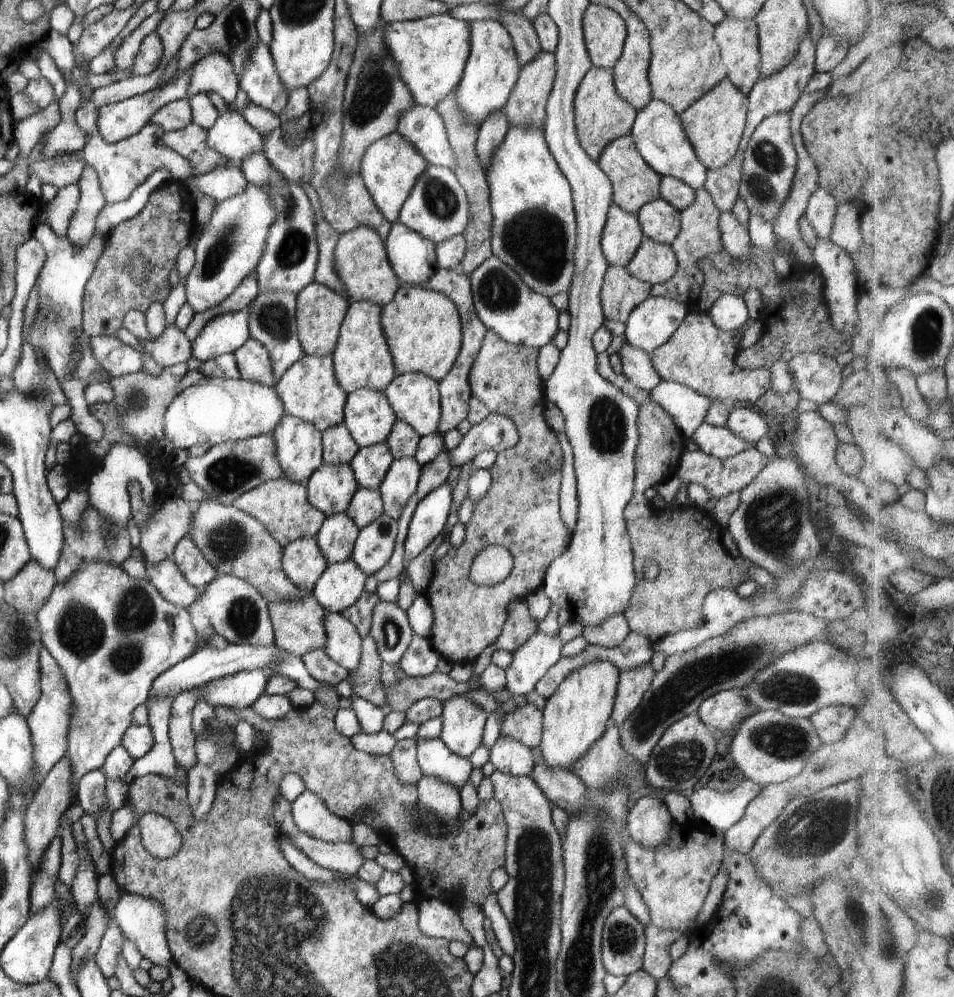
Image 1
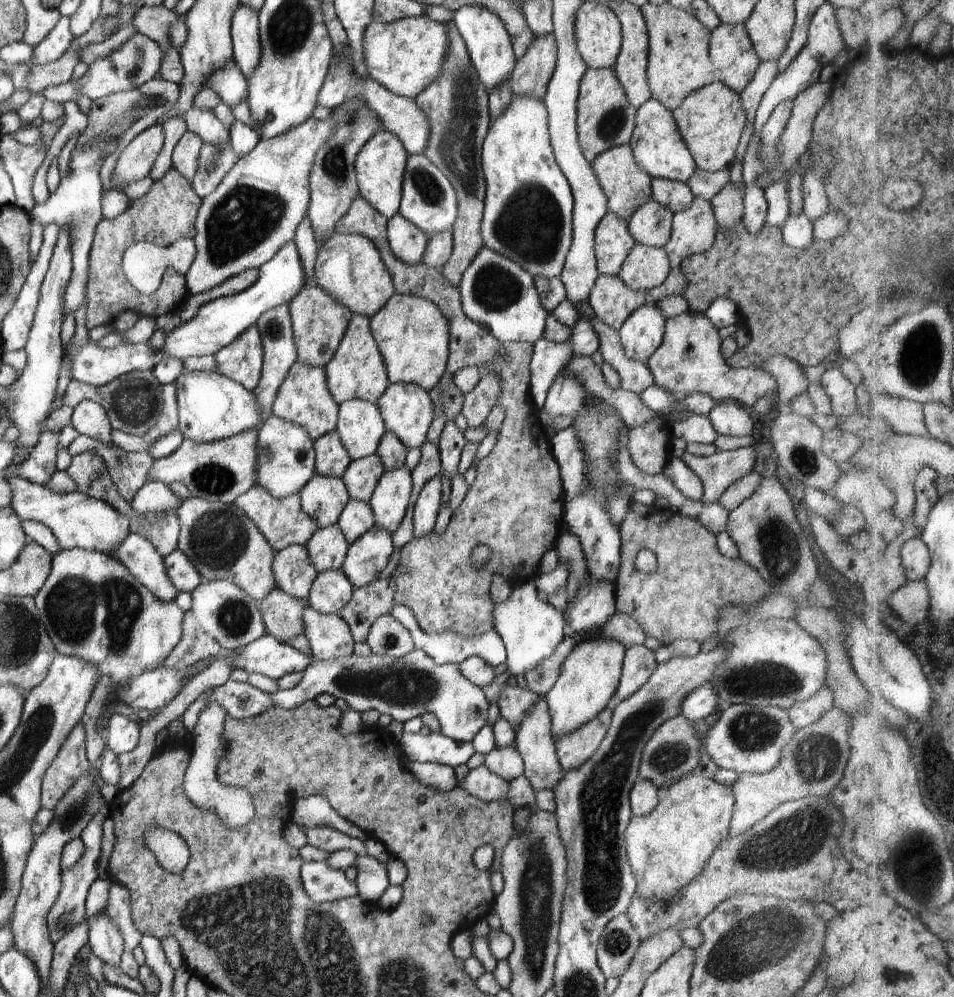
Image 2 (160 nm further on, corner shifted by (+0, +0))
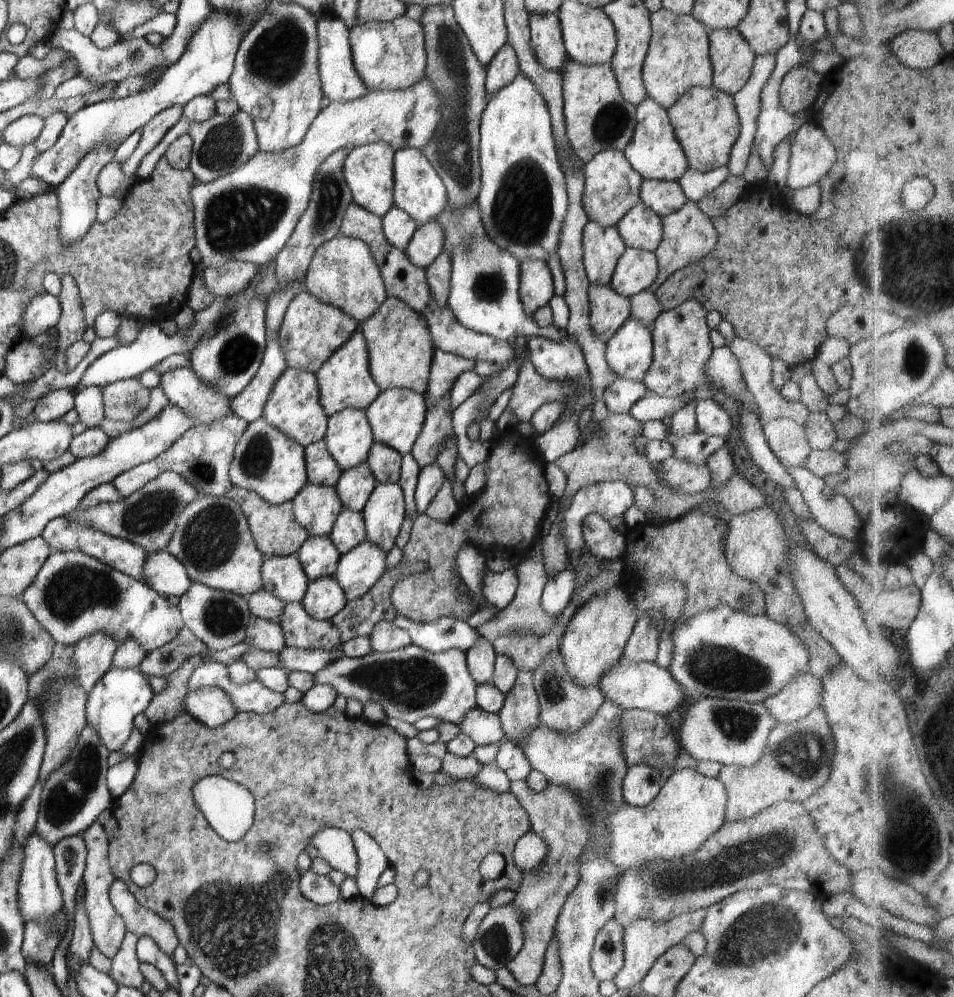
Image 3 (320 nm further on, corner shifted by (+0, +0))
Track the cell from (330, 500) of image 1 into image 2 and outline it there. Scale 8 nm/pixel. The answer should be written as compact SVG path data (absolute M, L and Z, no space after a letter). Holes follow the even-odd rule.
M314 475L308 484L299 492L298 496L301 500L302 510L312 517L318 529L336 525L342 510L346 503L351 499L348 491L342 482L342 479L336 477L323 477L322 475Z

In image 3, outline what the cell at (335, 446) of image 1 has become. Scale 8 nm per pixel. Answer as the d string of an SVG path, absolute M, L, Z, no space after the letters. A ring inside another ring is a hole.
M324 439L305 448L304 460L308 483L327 487L336 486L342 470L330 456Z

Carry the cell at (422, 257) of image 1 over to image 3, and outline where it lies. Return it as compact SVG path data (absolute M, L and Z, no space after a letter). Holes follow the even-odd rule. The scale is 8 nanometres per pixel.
M396 205L381 216L381 219L382 232L387 241L403 251L416 230L417 222Z

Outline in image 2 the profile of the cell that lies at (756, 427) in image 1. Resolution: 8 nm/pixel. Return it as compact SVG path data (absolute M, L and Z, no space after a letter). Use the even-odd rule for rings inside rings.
M716 403L707 417L718 435L736 437L752 434L752 418L738 404Z

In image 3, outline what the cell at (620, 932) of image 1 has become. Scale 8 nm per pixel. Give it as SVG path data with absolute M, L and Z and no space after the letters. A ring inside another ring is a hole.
M613 918L596 935L590 966L599 981L613 980L623 962L623 926Z

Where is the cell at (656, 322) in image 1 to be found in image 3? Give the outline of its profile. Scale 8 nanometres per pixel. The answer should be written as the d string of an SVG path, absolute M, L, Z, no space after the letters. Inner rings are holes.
M626 321L626 324L608 342L605 359L608 366L627 381L642 381L652 364L652 328L640 321Z

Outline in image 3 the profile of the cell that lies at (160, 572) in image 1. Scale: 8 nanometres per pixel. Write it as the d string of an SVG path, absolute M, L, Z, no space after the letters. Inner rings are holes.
M66 517L53 518L45 526L41 537L46 541L46 544L48 544L53 552L83 552L88 556L92 556L92 558L101 560L104 564L108 564L108 566L115 568L118 572L142 581L143 564L147 559L148 552L136 543L110 536L98 529L92 528L86 523L71 521Z

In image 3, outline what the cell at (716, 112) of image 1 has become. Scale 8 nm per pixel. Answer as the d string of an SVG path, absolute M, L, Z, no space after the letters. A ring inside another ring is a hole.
M713 86L692 87L667 110L667 113L690 169L705 173L727 166L731 148L741 127L733 96Z

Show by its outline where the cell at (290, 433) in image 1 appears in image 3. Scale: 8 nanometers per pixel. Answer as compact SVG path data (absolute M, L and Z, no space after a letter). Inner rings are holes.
M260 417L249 423L235 446L229 479L234 487L254 491L270 504L281 505L291 501L308 484L304 455L303 446Z

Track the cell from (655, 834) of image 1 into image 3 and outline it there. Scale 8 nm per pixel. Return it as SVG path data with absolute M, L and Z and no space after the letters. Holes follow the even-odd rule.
M650 765L628 767L621 784L624 802L635 807L650 804L658 796L664 777L660 770Z

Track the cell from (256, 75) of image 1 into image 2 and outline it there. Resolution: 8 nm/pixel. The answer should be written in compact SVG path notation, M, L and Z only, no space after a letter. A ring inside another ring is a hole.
M239 2L230 22L233 59L246 80L251 77L261 57L259 12Z

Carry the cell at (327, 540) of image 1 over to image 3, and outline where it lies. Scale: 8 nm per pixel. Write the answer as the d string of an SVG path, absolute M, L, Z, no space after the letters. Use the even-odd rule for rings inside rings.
M308 537L298 549L298 560L309 582L332 577L336 572L341 554L335 544L326 537Z

